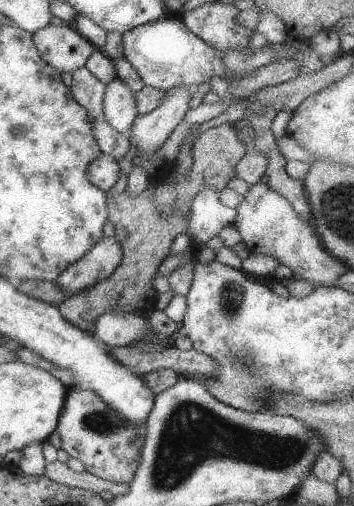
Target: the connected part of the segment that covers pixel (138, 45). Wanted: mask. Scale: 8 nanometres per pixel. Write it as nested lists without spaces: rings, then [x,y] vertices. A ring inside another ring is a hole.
[[[161,16],[153,22],[136,26],[122,34],[124,44],[124,58],[132,64],[132,68],[137,71],[145,85],[153,86],[153,88],[161,90],[169,90],[176,86],[188,86],[190,88],[200,89],[203,84],[207,86],[209,80],[213,76],[220,76],[226,78],[229,82],[233,80],[241,80],[243,76],[247,76],[249,71],[245,74],[227,74],[225,70],[225,63],[222,61],[222,54],[217,49],[211,48],[203,39],[193,34],[184,22],[177,18],[169,18],[169,16]]]

